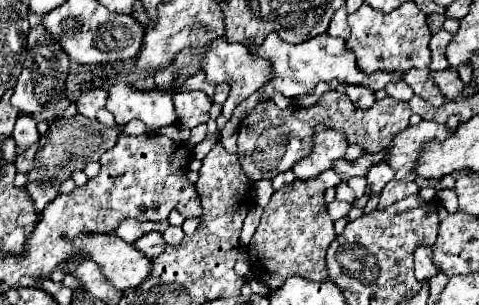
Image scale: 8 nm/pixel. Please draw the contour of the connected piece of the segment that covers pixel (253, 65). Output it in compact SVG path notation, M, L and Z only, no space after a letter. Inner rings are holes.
M216 38L206 46L204 56L200 58L200 68L206 74L208 84L222 84L222 82L230 84L230 98L222 104L222 112L216 118L218 130L222 130L224 124L230 120L230 114L236 108L236 104L242 102L246 96L250 96L252 92L256 92L260 86L264 86L264 82L268 82L268 76L270 76L270 64L268 62L264 62L262 58L250 56L246 46L226 42L224 38Z

